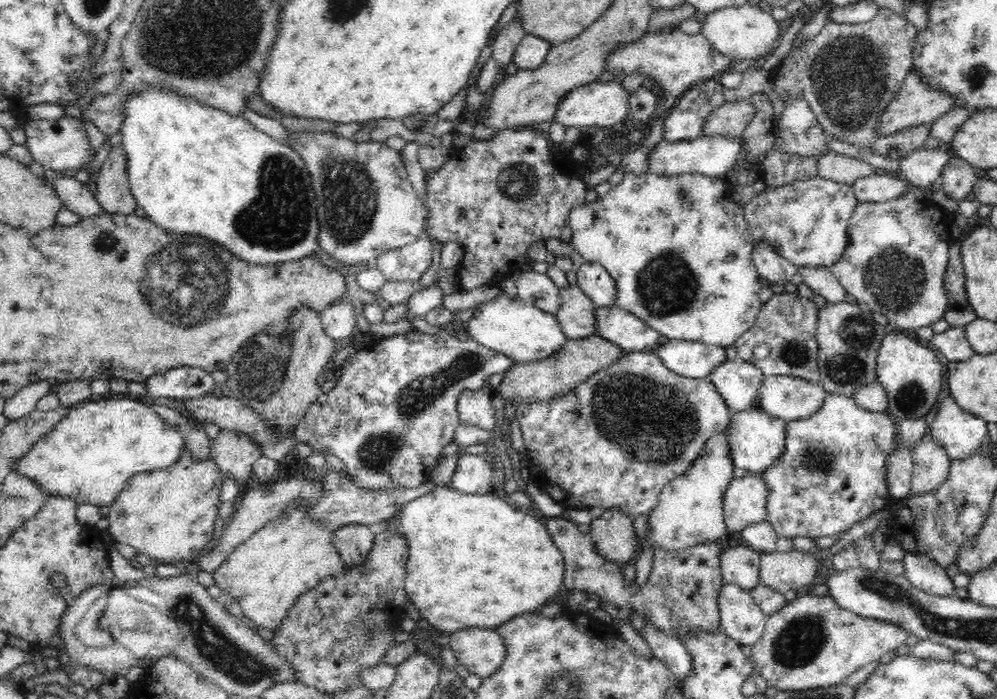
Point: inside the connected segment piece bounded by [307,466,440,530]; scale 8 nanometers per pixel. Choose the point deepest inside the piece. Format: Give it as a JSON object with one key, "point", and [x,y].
{"point":[344,502]}

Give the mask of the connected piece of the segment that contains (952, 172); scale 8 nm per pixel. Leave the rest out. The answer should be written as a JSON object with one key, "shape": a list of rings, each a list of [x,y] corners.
{"shape":[[[952,157],[942,170],[941,189],[952,200],[964,200],[971,197],[972,190],[980,174],[966,160]]]}

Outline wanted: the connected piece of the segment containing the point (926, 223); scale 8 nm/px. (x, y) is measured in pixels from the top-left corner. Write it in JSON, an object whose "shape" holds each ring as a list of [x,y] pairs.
{"shape":[[[910,189],[907,193],[896,198],[891,198],[886,202],[861,202],[856,206],[850,217],[848,244],[846,244],[842,256],[831,266],[832,272],[836,275],[840,283],[842,283],[847,294],[854,296],[858,304],[868,304],[871,312],[880,312],[880,314],[884,314],[884,316],[888,318],[891,327],[898,329],[910,328],[914,330],[922,328],[922,326],[929,326],[932,322],[936,322],[943,318],[944,311],[947,309],[948,294],[947,290],[944,288],[943,280],[945,277],[947,260],[949,259],[949,248],[953,241],[949,232],[950,221],[951,219],[946,214],[944,208],[935,201],[919,195],[918,191],[915,191],[915,189]]]}

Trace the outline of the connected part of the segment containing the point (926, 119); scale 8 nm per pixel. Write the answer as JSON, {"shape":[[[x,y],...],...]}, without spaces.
{"shape":[[[912,68],[906,75],[897,98],[883,113],[879,125],[879,134],[881,136],[890,136],[890,134],[896,134],[896,132],[900,132],[904,128],[912,128],[912,126],[920,126],[920,124],[933,124],[944,114],[947,114],[954,104],[955,99],[953,96],[926,85],[926,82],[922,81],[922,77]]]}

